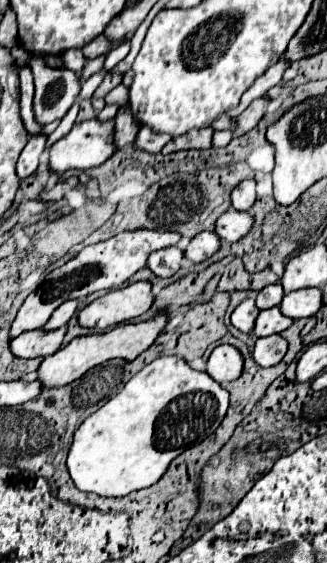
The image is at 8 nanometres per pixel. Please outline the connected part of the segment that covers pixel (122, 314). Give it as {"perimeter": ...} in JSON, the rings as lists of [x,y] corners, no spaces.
{"perimeter":[[[140,280],[126,288],[114,288],[108,294],[100,296],[78,314],[78,320],[82,326],[96,330],[112,328],[132,318],[138,318],[152,304],[152,284],[148,280]]]}

